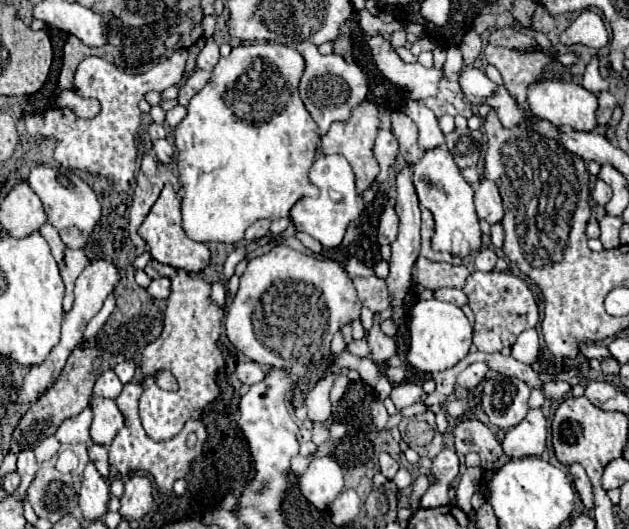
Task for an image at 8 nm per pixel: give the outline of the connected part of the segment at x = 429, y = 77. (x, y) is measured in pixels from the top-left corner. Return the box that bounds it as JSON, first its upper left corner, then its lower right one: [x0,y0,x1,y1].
[366,34,442,100]

